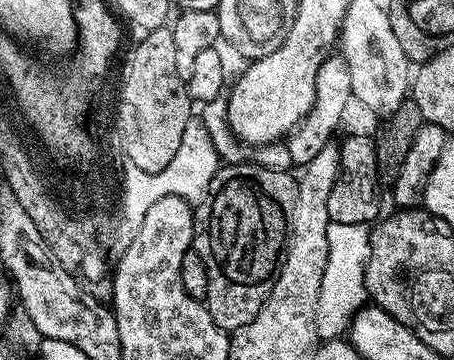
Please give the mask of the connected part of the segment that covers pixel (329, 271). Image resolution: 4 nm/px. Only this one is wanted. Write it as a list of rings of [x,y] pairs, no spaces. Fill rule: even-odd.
[[[331,221],[327,234],[329,244],[328,265],[320,284],[316,304],[315,335],[321,341],[339,339],[348,329],[355,312],[367,301],[365,271],[370,256],[369,227],[360,223],[336,223]]]

